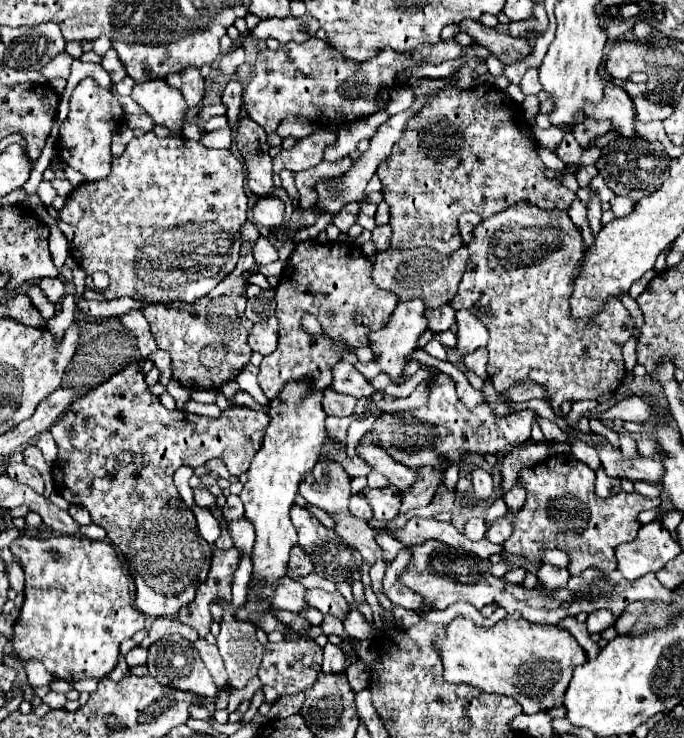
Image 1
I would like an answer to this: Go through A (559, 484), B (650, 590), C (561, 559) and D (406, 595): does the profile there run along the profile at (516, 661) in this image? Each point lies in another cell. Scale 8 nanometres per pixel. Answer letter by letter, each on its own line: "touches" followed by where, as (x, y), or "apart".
A: apart
B: touches (531, 620)
C: apart
D: apart

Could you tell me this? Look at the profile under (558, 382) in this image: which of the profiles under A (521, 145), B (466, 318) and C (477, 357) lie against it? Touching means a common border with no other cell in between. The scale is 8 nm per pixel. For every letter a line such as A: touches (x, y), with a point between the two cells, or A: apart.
A: touches (525, 202)
B: touches (480, 318)
C: touches (487, 362)

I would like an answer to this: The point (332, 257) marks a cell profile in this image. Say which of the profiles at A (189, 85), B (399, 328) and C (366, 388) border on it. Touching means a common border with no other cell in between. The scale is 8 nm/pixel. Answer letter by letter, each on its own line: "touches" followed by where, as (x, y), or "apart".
A: apart
B: touches (383, 326)
C: touches (332, 372)

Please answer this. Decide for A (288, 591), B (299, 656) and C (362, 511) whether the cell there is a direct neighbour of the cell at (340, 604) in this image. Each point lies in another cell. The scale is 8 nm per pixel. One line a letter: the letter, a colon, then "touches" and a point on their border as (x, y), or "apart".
A: touches (304, 597)
B: apart
C: apart

